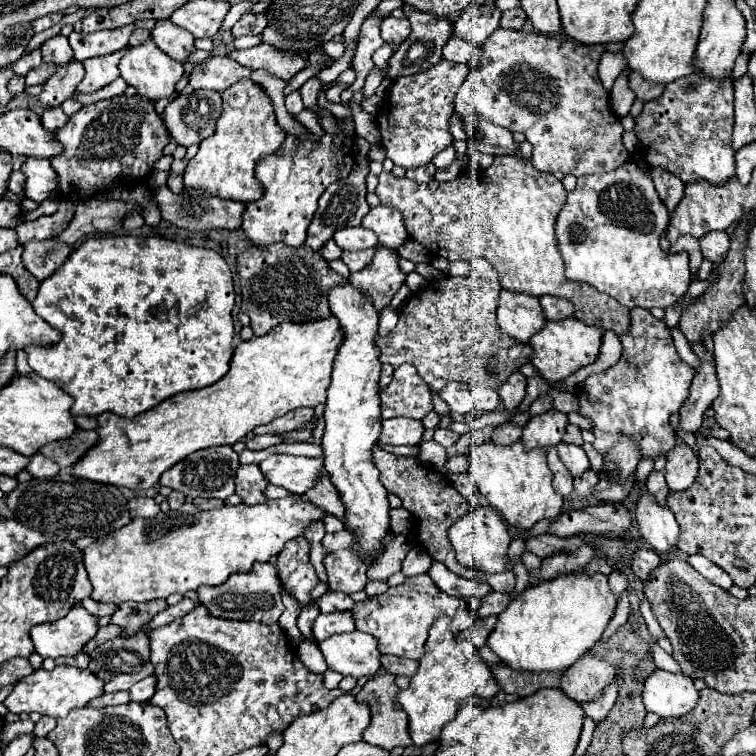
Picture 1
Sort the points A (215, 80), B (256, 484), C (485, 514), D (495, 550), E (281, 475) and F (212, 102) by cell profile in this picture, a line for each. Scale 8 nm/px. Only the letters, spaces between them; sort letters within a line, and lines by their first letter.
A
B
C D
E
F

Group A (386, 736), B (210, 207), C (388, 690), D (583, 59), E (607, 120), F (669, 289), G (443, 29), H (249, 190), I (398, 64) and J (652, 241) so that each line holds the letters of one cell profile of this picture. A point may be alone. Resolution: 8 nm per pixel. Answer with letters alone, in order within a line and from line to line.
A C
B
D E
F J
G I
H

